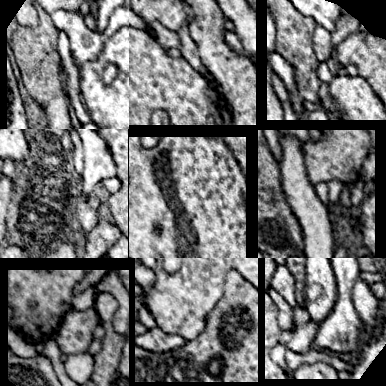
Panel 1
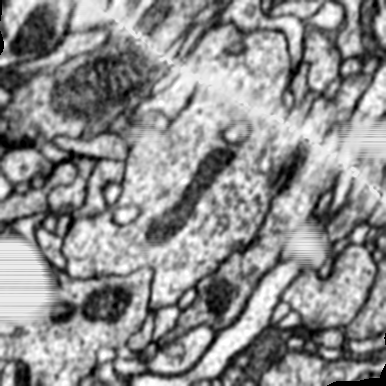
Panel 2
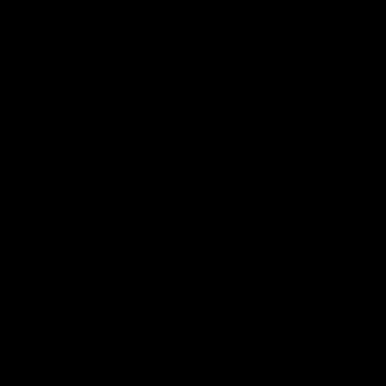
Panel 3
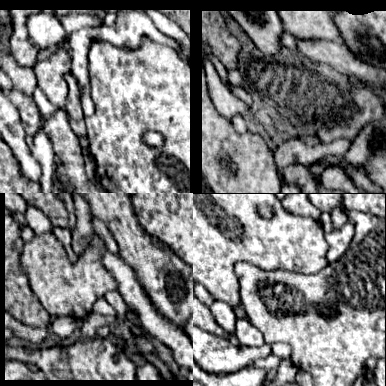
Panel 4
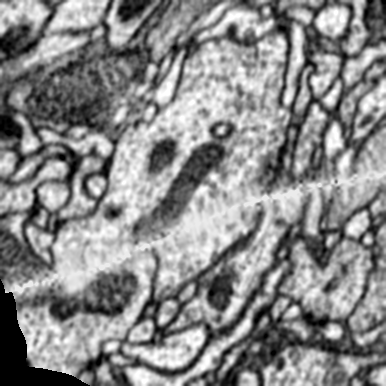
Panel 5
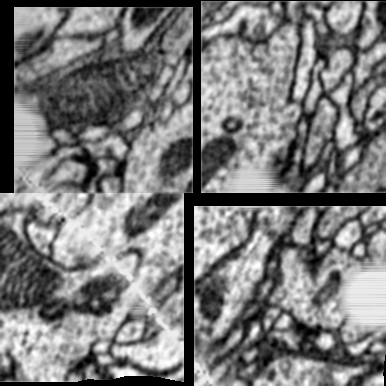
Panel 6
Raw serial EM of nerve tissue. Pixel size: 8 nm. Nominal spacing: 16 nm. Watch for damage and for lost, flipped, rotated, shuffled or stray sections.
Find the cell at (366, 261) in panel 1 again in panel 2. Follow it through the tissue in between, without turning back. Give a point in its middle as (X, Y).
(231, 376)

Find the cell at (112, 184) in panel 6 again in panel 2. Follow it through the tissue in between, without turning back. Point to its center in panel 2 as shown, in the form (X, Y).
(113, 191)

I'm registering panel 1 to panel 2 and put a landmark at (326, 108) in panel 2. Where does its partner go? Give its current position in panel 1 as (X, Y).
(201, 28)

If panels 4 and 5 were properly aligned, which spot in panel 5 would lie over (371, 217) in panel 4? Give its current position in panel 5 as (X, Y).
(7, 218)

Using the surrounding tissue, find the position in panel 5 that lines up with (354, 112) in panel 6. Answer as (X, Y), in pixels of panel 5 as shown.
(343, 117)

